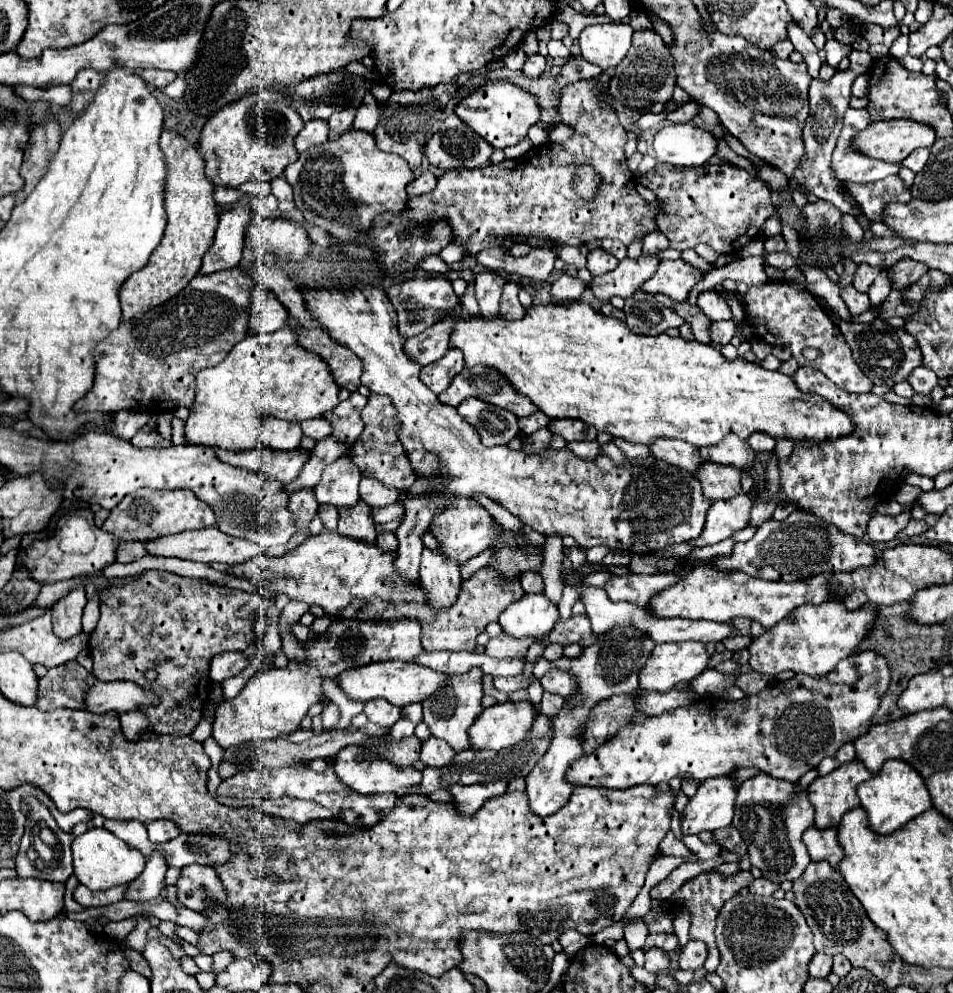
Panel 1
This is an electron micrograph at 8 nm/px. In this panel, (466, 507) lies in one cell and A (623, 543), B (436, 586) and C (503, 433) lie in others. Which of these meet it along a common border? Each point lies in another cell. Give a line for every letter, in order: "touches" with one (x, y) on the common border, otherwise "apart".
A: touches (448, 507)
B: touches (447, 557)
C: apart

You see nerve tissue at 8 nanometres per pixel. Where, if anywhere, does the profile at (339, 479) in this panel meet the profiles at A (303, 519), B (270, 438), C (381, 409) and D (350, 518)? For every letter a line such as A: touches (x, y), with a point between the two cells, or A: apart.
A: touches (315, 496)
B: apart
C: touches (355, 463)
D: touches (349, 506)

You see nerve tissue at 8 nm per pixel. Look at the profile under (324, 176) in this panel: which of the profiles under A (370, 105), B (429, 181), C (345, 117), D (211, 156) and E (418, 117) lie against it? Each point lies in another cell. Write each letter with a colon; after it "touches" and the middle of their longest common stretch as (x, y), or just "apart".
A: touches (362, 130)
B: touches (406, 187)
C: touches (341, 134)
D: touches (289, 164)
E: touches (391, 153)

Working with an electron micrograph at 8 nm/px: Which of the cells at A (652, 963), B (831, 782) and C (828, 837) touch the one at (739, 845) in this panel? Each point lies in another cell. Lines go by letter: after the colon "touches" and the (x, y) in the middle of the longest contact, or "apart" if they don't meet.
A: apart
B: apart
C: apart

